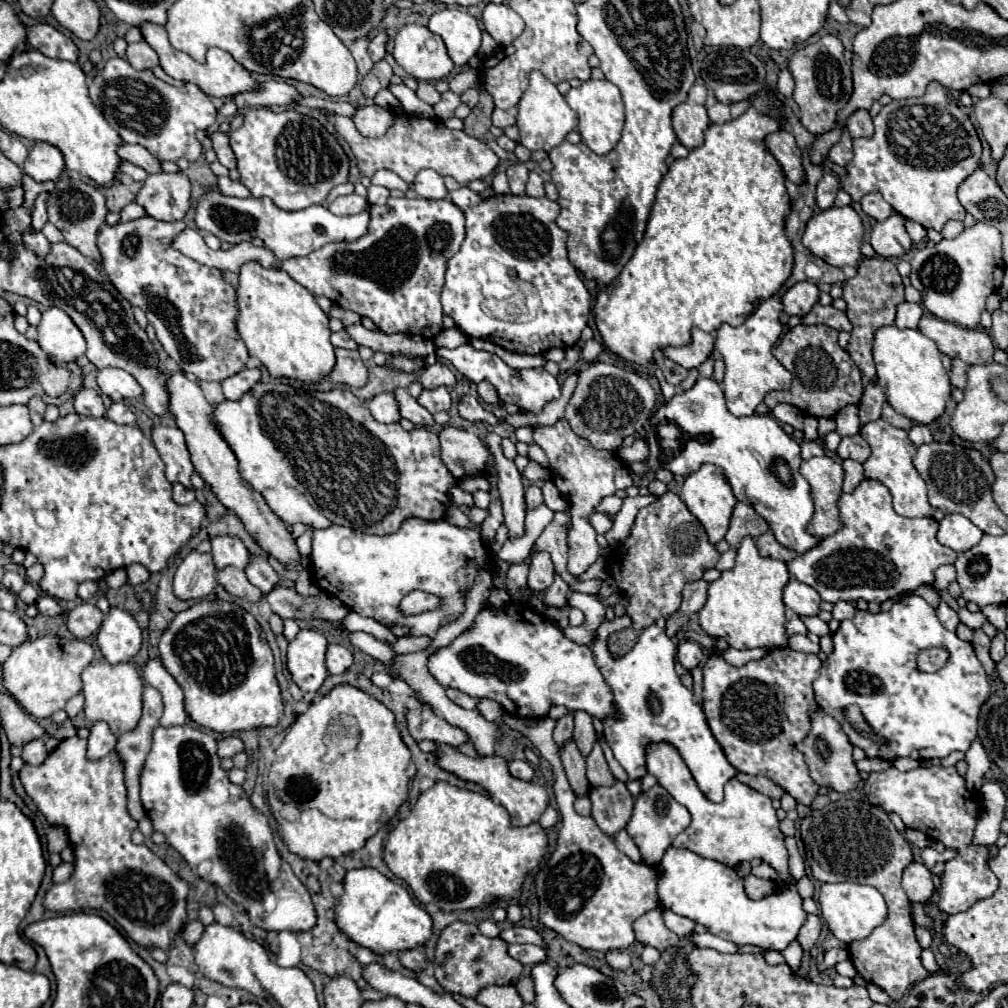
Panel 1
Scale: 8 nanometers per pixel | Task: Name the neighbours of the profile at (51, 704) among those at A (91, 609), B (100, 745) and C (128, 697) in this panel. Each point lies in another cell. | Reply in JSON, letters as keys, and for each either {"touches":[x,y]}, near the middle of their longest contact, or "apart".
{"A":{"touches":[82,639]},"B":"apart","C":{"touches":[81,674]}}

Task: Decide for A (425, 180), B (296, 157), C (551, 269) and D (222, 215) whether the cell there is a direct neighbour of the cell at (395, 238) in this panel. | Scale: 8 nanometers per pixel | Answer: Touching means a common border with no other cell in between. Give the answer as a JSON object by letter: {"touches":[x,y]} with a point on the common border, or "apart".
{"A":{"touches":[432,198]},"B":"apart","C":{"touches":[447,262]},"D":{"touches":[332,241]}}

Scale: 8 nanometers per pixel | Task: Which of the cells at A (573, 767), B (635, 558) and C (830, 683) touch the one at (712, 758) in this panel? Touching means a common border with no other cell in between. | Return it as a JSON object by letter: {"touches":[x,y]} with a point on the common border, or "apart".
{"A":"apart","B":{"touches":[619,632]},"C":"apart"}

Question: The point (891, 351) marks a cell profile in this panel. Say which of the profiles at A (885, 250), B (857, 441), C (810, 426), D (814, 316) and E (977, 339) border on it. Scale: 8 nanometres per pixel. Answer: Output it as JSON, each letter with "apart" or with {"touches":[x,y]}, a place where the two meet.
{"A":"apart","B":"apart","C":"apart","D":"apart","E":{"touches":[930,339]}}

